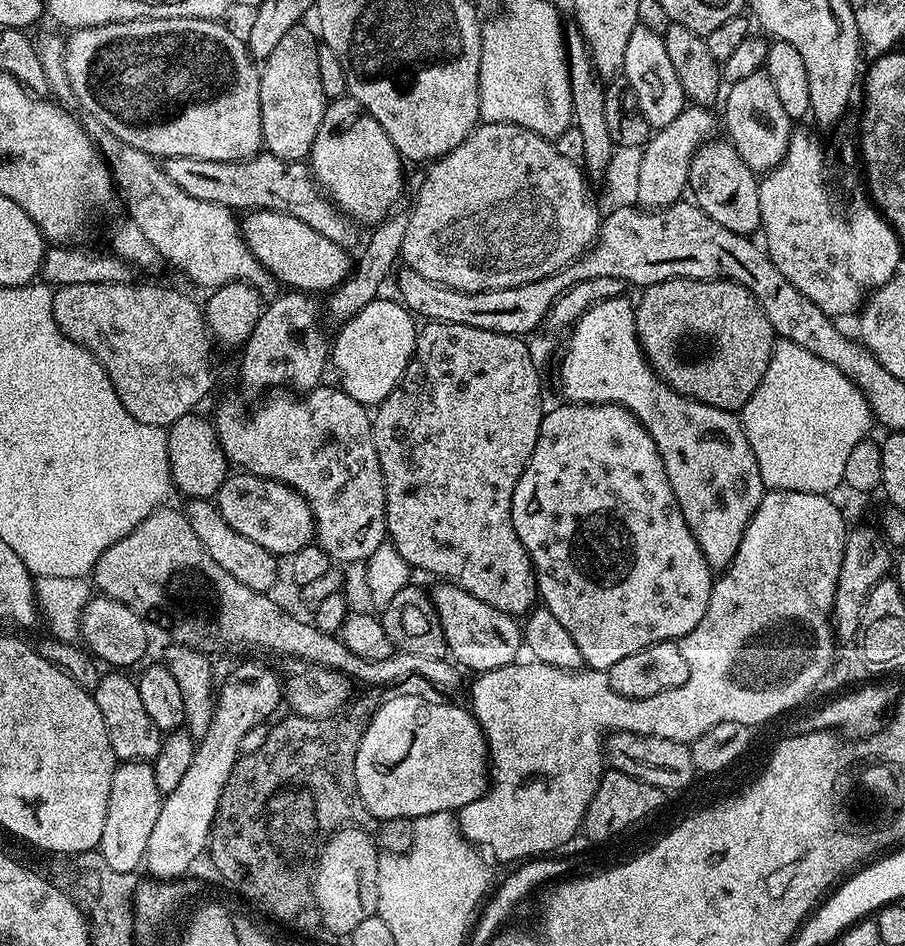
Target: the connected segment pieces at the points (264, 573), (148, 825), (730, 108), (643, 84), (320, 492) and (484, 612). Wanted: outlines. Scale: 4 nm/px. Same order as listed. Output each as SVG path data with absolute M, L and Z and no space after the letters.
M189 499L185 504L188 505L183 505L183 514L188 519L190 530L194 530L198 542L202 542L202 550L206 550L206 554L210 554L210 558L214 558L214 562L218 562L218 566L226 570L226 574L238 578L242 586L250 586L250 590L255 592L271 593L271 588L276 584L276 575L279 572L281 575L282 572L281 561L270 550L262 550L258 542L250 542L250 538L238 534L238 530L230 527L212 500Z
M125 760L117 767L110 782L110 798L106 806L106 826L102 826L102 838L98 851L113 870L135 873L144 862L146 842L158 822L158 810L162 794L158 782L154 782L152 764L142 760Z
M767 71L747 75L741 81L731 84L723 97L723 104L722 128L728 131L727 139L738 150L742 162L746 162L746 166L750 166L750 170L757 174L778 167L790 146L794 121L786 114Z
M637 26L634 34L630 34L630 43L626 45L626 58L622 75L634 86L634 94L638 94L638 106L642 106L642 114L652 129L670 126L674 118L686 107L686 97L682 90L682 82L678 82L678 74L674 74L674 65L666 55L664 37L653 30Z
M321 386L303 395L280 395L284 394L265 395L268 397L249 416L240 404L224 404L217 410L214 415L216 433L229 465L239 466L263 480L280 480L300 492L312 511L312 521L316 523L315 543L333 561L341 560L336 562L344 565L367 560L380 544L385 543L388 535L384 475L374 450L369 409L336 386Z
M440 582L437 585L430 592L432 606L440 619L451 659L461 669L473 668L476 674L489 672L513 663L519 657L516 655L522 652L522 628L517 617L494 610L494 606L486 606L486 602L474 598L474 594L466 594L466 590L456 584Z

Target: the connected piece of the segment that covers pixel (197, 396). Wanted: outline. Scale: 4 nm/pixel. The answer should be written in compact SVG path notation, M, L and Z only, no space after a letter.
M83 284L82 286L62 286L56 288L52 293L54 298L54 322L66 334L66 338L75 340L77 344L88 351L99 364L104 367L122 406L138 422L146 422L146 426L158 426L167 429L168 425L178 422L178 418L189 415L204 400L204 395L212 388L212 376L208 371L212 368L212 348L214 341L204 323L204 313L199 303L195 304L188 296L183 296L180 292L175 292L172 288L155 288L152 284Z

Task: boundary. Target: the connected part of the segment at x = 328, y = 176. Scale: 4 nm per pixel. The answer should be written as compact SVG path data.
M341 98L331 101L324 109L322 126L314 138L310 157L312 175L325 189L333 204L357 225L381 224L397 207L404 188L405 161L390 138L367 115L357 100Z

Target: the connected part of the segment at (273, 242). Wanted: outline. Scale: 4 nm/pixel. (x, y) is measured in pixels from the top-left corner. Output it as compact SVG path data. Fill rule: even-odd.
M281 212L247 213L242 220L242 235L246 246L258 258L273 280L289 289L309 294L331 293L332 289L344 283L354 268L354 260L338 242L330 242L330 238L322 238L318 230L306 226L306 222L298 222L298 218L290 218Z

